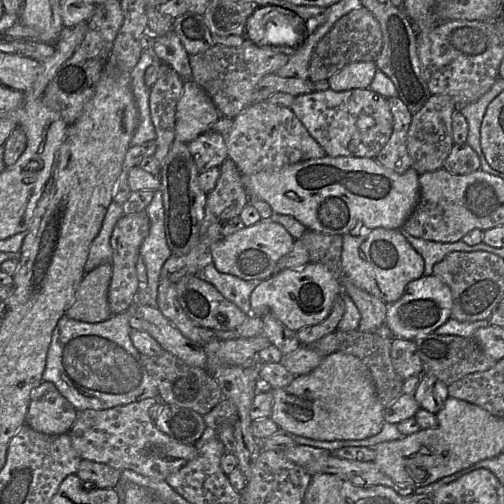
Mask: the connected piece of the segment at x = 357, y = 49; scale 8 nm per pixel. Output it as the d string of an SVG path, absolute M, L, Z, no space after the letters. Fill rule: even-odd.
M366 8L342 16L313 49L309 63L309 80L317 83L328 80L346 65L356 62L375 62L383 47L380 24Z

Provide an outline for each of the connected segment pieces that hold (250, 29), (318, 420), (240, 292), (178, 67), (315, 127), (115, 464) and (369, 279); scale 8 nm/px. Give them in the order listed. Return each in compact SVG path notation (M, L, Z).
M277 6L256 9L247 19L245 32L257 46L297 48L306 38L306 26L296 13Z
M336 351L322 360L311 373L295 376L286 387L271 389L273 406L270 419L288 435L302 436L319 441L362 440L378 434L385 422L384 406L376 393L369 368L356 356Z
M210 260L203 265L199 275L211 283L224 298L236 305L242 312L252 315L250 295L261 281L247 281L221 273Z
M174 30L156 37L153 52L159 60L172 67L184 81L191 79L190 55L183 48Z
M330 88L295 97L291 110L331 157L375 158L391 137L393 116L387 99L368 88L336 92Z
M148 398L105 410L79 411L68 431L73 448L82 459L103 463L119 471L133 470L154 480L164 481L194 459L197 452L193 444L180 443L155 426L149 409L158 401L157 398Z
M375 228L370 231L363 232L362 229L358 229L355 231L360 235L352 235L351 233L347 233L343 235L342 242L342 254L341 254L341 267L344 275L357 287L362 290L368 292L369 294L379 298L386 304L390 304L396 302L403 295L407 284L413 280L419 279L424 276L424 260L422 256L411 246L411 244L406 240L403 234L398 229L385 229L385 228Z

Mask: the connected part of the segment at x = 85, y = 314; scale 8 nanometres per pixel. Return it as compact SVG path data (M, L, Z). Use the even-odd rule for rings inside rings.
M109 263L86 273L65 316L88 323L99 323L112 316L108 303L111 276L112 266Z

